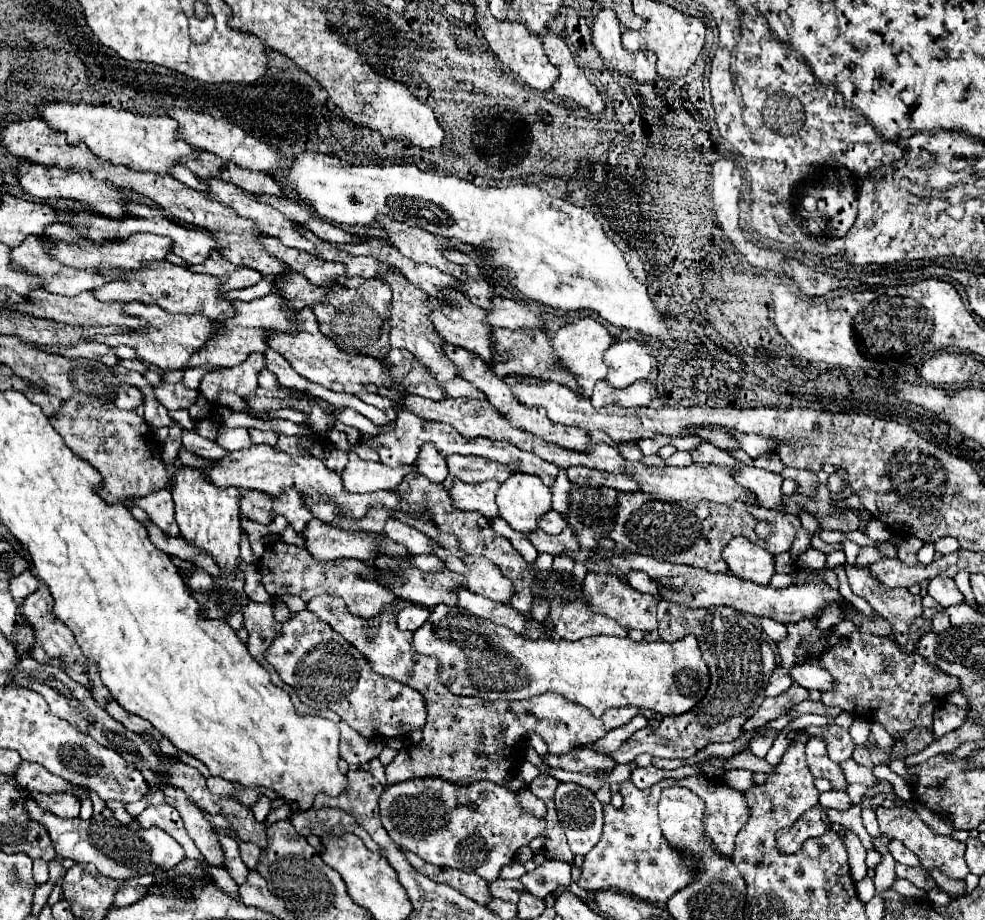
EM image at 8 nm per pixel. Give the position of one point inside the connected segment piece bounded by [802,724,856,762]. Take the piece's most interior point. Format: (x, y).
(839, 743)

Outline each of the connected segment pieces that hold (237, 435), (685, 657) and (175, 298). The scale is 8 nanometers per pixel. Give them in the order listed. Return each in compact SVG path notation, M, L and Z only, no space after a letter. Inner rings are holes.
M222 426L219 429L216 443L229 452L248 449L253 445L247 429L231 429Z
M446 604L434 606L430 618L414 632L414 650L438 660L438 676L442 684L458 696L478 696L482 700L526 700L548 690L566 696L572 702L586 706L594 716L602 716L608 708L638 706L654 710L662 716L684 714L706 694L710 682L708 666L702 660L698 642L694 636L686 636L678 642L632 642L628 638L614 636L590 636L576 642L568 640L530 640L514 634L512 630L484 624L482 618L466 614L462 608L448 608Z
M162 262L162 266L150 266L150 270L138 270L138 274L130 272L130 278L122 278L118 282L110 282L110 286L102 286L102 290L94 290L100 300L122 300L122 302L142 302L142 304L158 304L168 314L202 314L206 318L214 318L216 322L224 322L236 316L236 308L230 300L224 298L222 282L210 274L194 274L182 266L174 266L170 262Z

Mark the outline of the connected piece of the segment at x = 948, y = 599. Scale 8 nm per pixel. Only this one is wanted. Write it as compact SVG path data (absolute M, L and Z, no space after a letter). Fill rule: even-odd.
M938 576L930 582L930 596L942 606L942 608L948 608L948 606L956 606L956 604L962 604L966 602L964 594L958 590L958 586L954 584L952 578L948 576Z

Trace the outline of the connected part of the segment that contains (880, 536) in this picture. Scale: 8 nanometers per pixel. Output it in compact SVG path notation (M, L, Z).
M872 520L868 526L866 526L866 536L874 538L874 540L887 540L890 536L890 529L886 524L882 524L880 520Z

